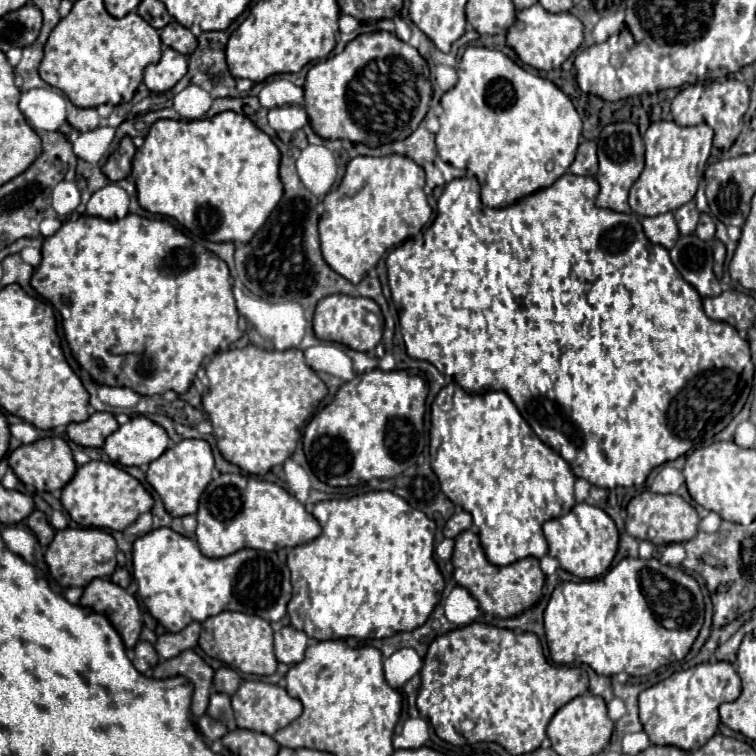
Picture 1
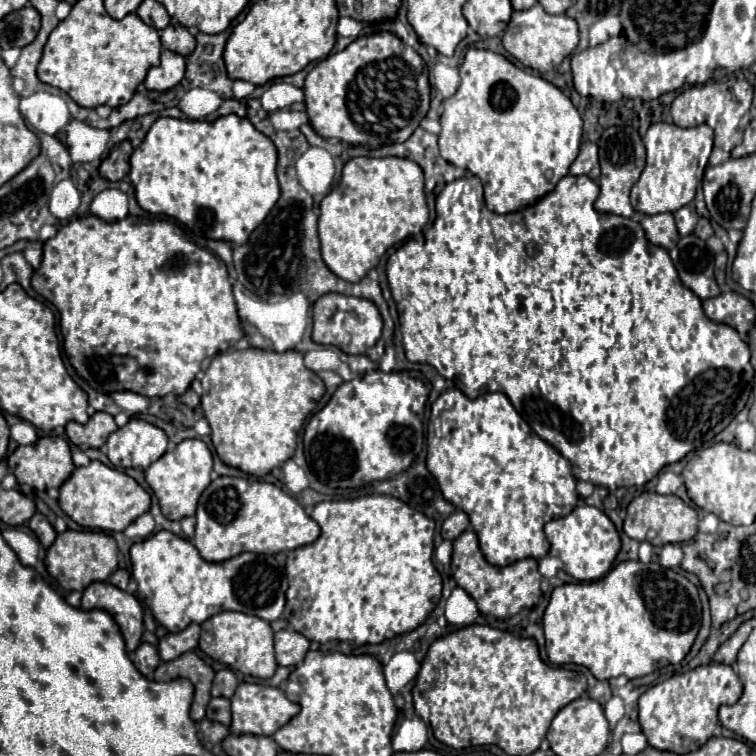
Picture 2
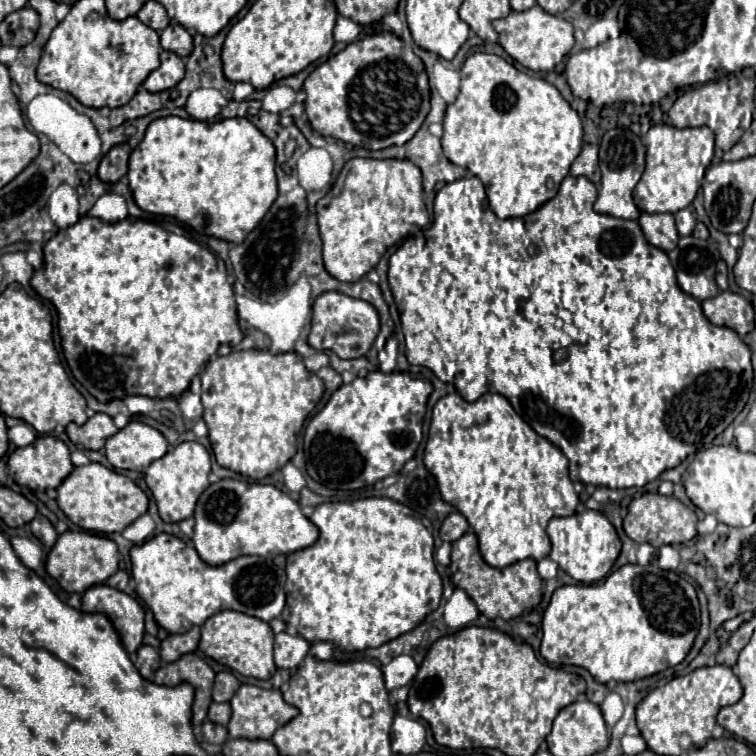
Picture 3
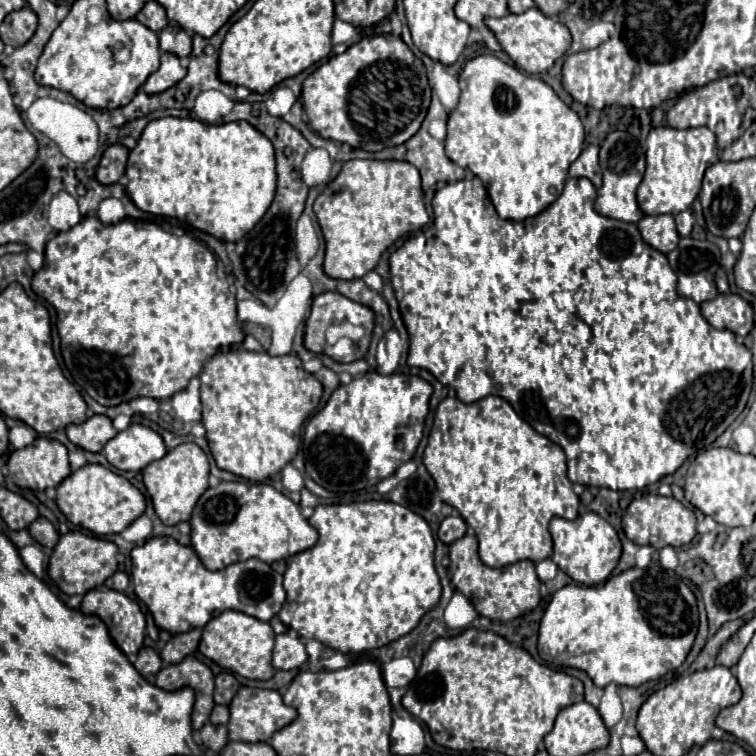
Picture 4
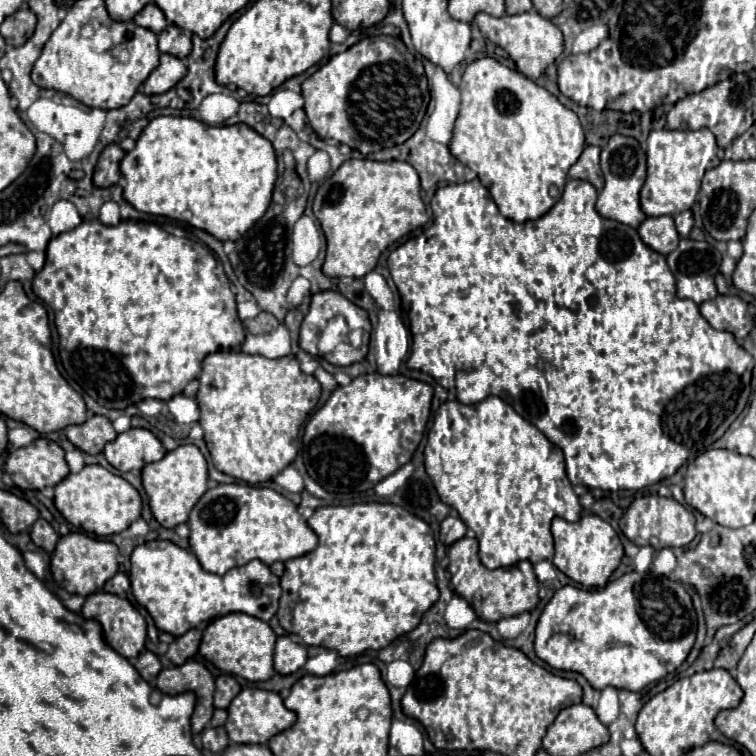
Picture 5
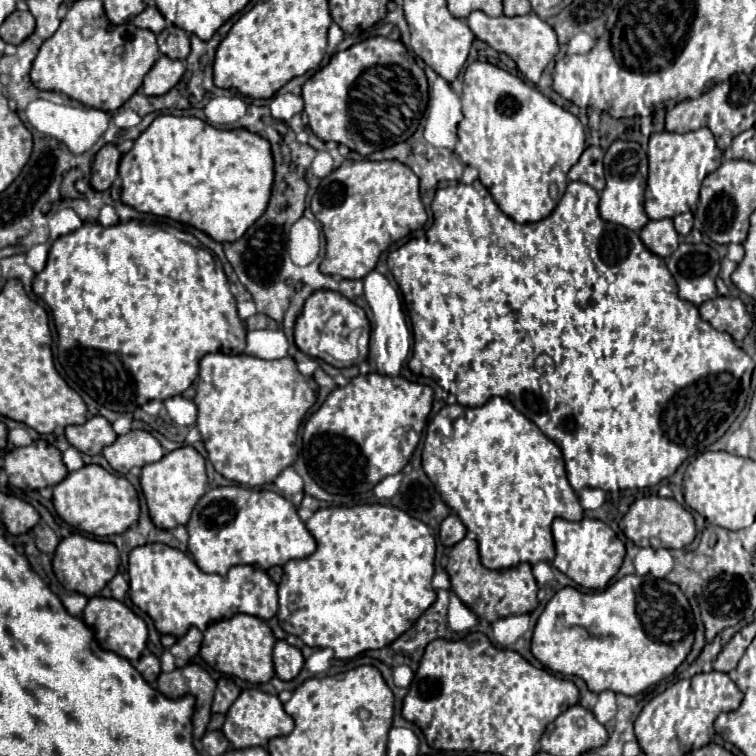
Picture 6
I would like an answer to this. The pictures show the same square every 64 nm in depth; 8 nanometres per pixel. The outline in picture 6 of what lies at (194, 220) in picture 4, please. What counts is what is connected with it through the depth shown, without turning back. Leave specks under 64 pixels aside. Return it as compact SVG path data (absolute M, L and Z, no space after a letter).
M156 116L140 134L134 148L120 160L118 174L122 178L122 202L154 216L166 216L182 224L190 224L216 242L236 242L264 214L274 182L274 160L268 140L248 132L246 128L218 130L192 116Z

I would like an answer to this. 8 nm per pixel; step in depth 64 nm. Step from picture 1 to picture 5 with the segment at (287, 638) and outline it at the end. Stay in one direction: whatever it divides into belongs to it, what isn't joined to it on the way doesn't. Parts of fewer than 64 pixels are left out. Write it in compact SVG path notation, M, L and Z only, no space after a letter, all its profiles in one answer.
M280 636L276 640L276 650L274 650L274 670L278 674L292 674L304 666L308 658L308 652L302 644L288 636Z

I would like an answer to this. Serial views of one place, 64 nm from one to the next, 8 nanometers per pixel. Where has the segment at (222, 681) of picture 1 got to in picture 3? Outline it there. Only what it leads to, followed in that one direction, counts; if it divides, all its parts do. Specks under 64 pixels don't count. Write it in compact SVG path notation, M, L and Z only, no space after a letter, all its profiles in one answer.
M222 670L222 672L216 674L212 698L214 698L216 702L228 702L228 700L234 696L234 692L236 692L238 688L240 688L238 678L236 678L230 670Z

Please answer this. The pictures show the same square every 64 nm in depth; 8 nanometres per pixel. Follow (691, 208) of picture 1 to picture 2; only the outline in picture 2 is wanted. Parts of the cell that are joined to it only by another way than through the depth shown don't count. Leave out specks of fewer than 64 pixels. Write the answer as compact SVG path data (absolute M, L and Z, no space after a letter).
M692 204L676 210L674 218L676 218L676 226L678 226L680 236L688 236L688 234L694 232L694 226L698 222L698 214L696 214L696 210L694 210Z

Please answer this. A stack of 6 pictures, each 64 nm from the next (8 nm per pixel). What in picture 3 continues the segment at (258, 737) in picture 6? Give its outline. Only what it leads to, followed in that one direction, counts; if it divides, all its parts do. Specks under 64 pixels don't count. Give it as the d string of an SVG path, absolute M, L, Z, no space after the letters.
M244 684L236 690L234 698L230 700L232 704L232 718L228 724L228 734L230 738L272 738L272 734L284 726L286 722L290 722L296 714L298 708L284 702L280 690L266 690L266 688L258 688L254 684Z

